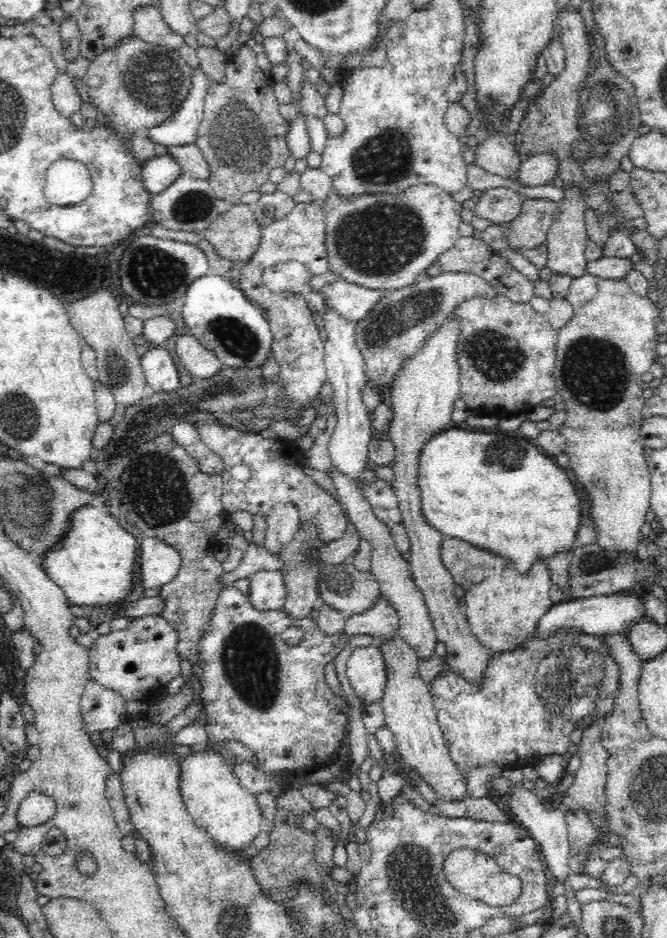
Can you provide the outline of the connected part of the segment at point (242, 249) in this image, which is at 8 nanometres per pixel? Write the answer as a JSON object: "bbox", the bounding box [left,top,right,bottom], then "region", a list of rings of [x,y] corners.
{"bbox":[205,202,261,278],"region":[[[241,202],[217,216],[206,229],[205,239],[220,256],[233,262],[233,278],[259,247],[261,228],[251,205]]]}

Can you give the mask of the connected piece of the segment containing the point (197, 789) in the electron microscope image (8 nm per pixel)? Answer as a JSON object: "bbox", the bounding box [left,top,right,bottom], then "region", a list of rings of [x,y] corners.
{"bbox":[179,751,262,854],"region":[[[196,751],[182,757],[179,779],[183,803],[196,826],[203,828],[218,846],[244,854],[260,832],[262,810],[256,795],[240,784],[226,759],[214,751]]]}

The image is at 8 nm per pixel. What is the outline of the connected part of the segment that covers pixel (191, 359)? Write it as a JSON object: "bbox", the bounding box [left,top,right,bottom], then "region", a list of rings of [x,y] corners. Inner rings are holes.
{"bbox":[175,333,222,381],"region":[[[184,333],[176,340],[175,348],[180,363],[197,381],[216,376],[222,369],[221,361],[215,353],[200,344],[195,336]]]}

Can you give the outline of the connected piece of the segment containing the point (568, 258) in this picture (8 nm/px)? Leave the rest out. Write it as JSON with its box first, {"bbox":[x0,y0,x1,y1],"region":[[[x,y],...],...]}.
{"bbox":[546,183,589,279],"region":[[[565,183],[563,186],[564,191],[564,199],[558,202],[558,212],[555,216],[555,219],[551,223],[551,227],[549,228],[549,231],[547,232],[546,237],[546,247],[547,247],[547,268],[550,268],[553,273],[558,274],[565,274],[568,276],[571,276],[573,279],[580,278],[581,276],[584,276],[587,274],[587,262],[586,257],[584,254],[586,252],[586,247],[589,245],[589,240],[586,234],[586,227],[585,227],[585,221],[584,221],[584,210],[587,208],[586,202],[584,202],[584,199],[581,198],[581,192],[577,190],[577,186],[569,186],[568,183]]]}

